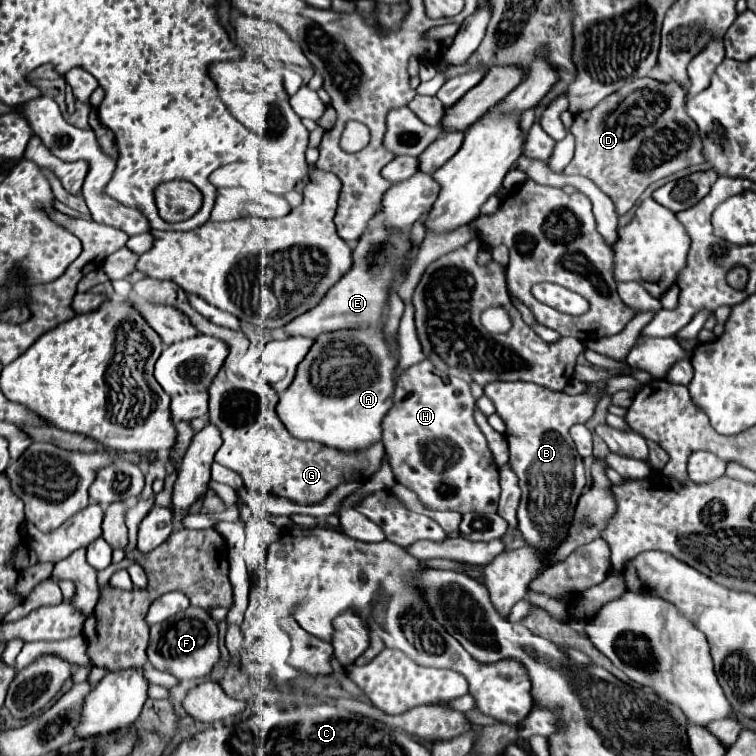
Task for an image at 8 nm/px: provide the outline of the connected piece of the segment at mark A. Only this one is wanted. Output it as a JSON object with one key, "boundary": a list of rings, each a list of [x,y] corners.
{"boundary":[[[345,329],[337,333],[325,333],[317,337],[309,357],[297,367],[293,383],[285,389],[277,403],[277,415],[287,427],[287,431],[303,441],[321,441],[323,445],[343,449],[343,451],[361,451],[377,441],[381,441],[381,421],[393,405],[395,389],[395,369],[397,357],[393,347],[385,341],[383,331],[375,329]]]}

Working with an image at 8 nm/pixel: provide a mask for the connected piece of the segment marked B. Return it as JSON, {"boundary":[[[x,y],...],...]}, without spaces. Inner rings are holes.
{"boundary":[[[613,377],[607,381],[605,389],[599,389],[597,393],[581,393],[575,397],[525,381],[491,381],[483,387],[485,395],[497,407],[497,415],[507,425],[505,437],[511,451],[509,463],[513,465],[523,491],[517,511],[519,531],[523,533],[525,541],[537,547],[541,553],[547,553],[553,549],[553,545],[559,545],[561,539],[565,539],[577,499],[581,497],[587,483],[583,459],[575,451],[573,439],[569,439],[571,425],[587,423],[603,395],[613,395],[623,389],[637,393],[641,387],[643,385],[635,377]],[[563,479],[565,485],[559,485]]]}

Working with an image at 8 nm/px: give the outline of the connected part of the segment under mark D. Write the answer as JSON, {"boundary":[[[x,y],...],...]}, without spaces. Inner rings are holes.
{"boundary":[[[643,77],[621,87],[617,93],[611,93],[593,109],[581,111],[579,115],[575,115],[575,121],[571,125],[571,133],[575,135],[577,145],[573,159],[565,169],[565,175],[583,175],[591,179],[603,193],[613,199],[613,203],[617,205],[617,213],[625,215],[651,183],[665,179],[685,167],[705,163],[697,123],[683,111],[685,101],[687,89],[683,91],[677,81],[665,83],[651,77]]]}

